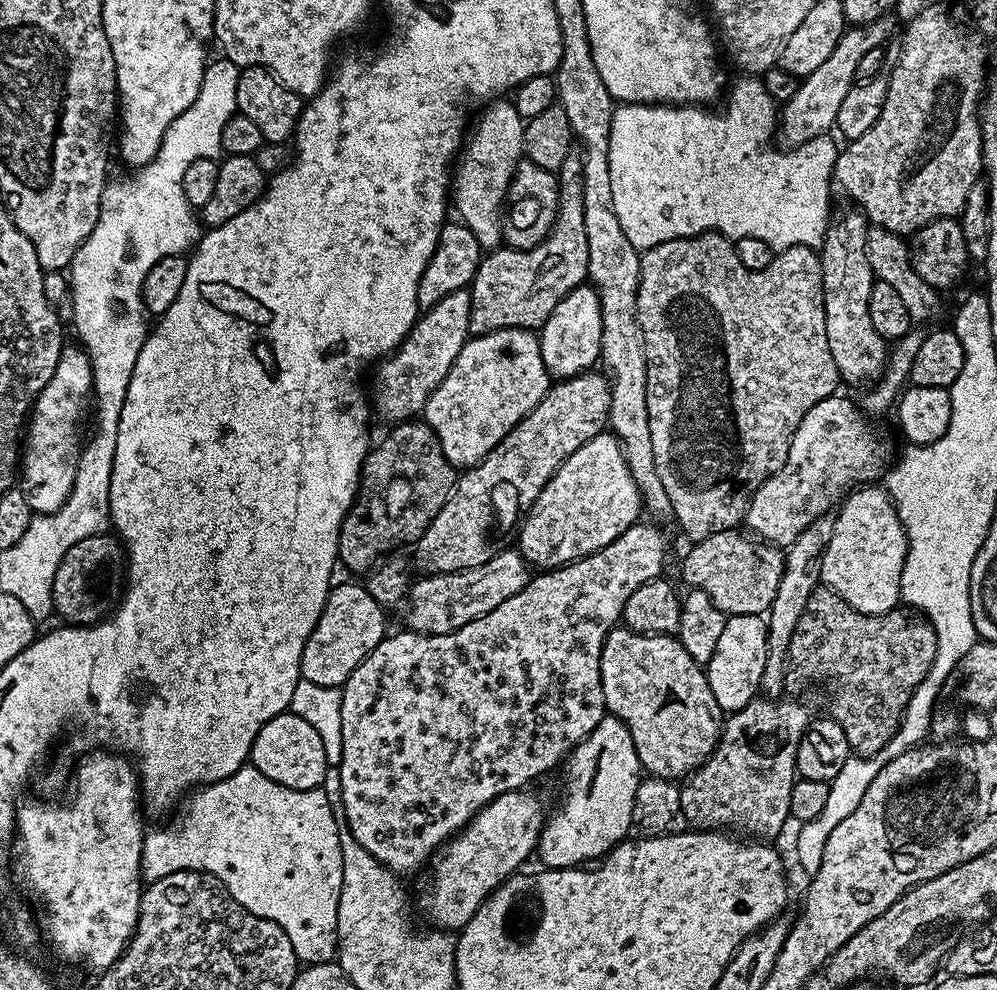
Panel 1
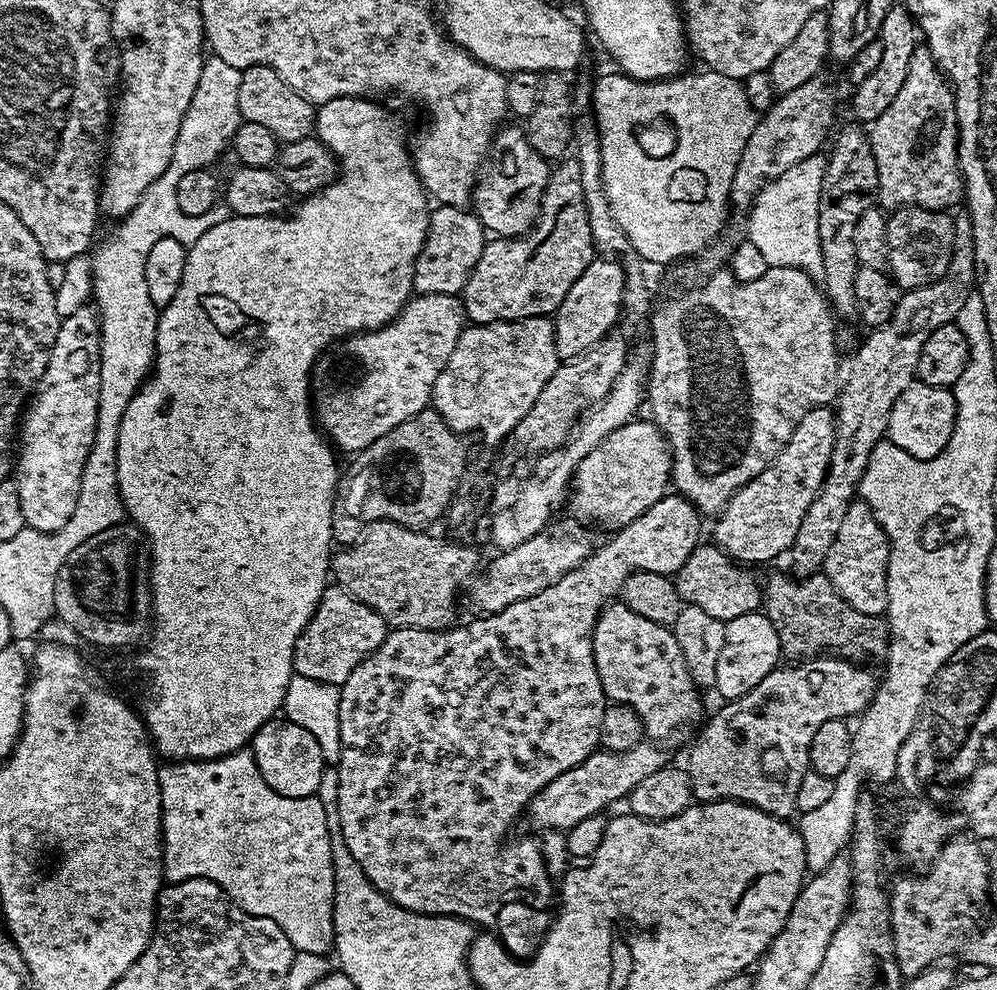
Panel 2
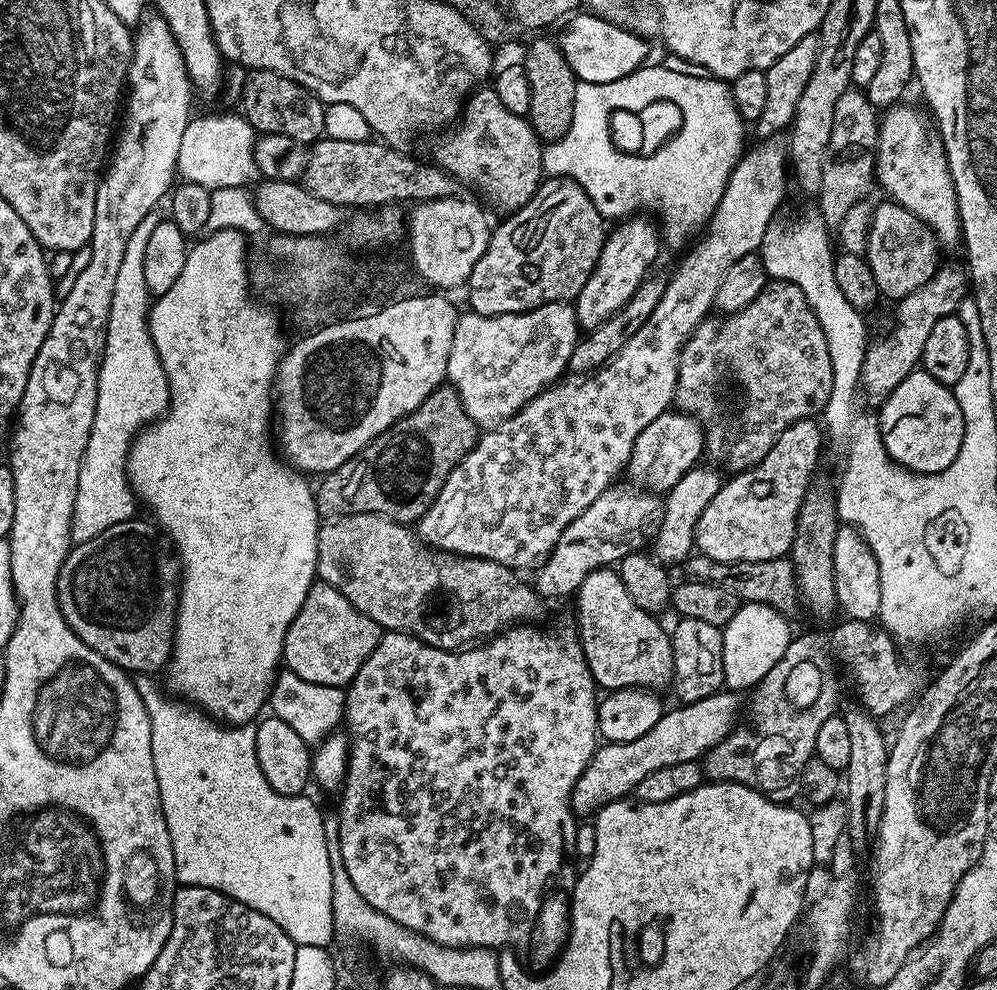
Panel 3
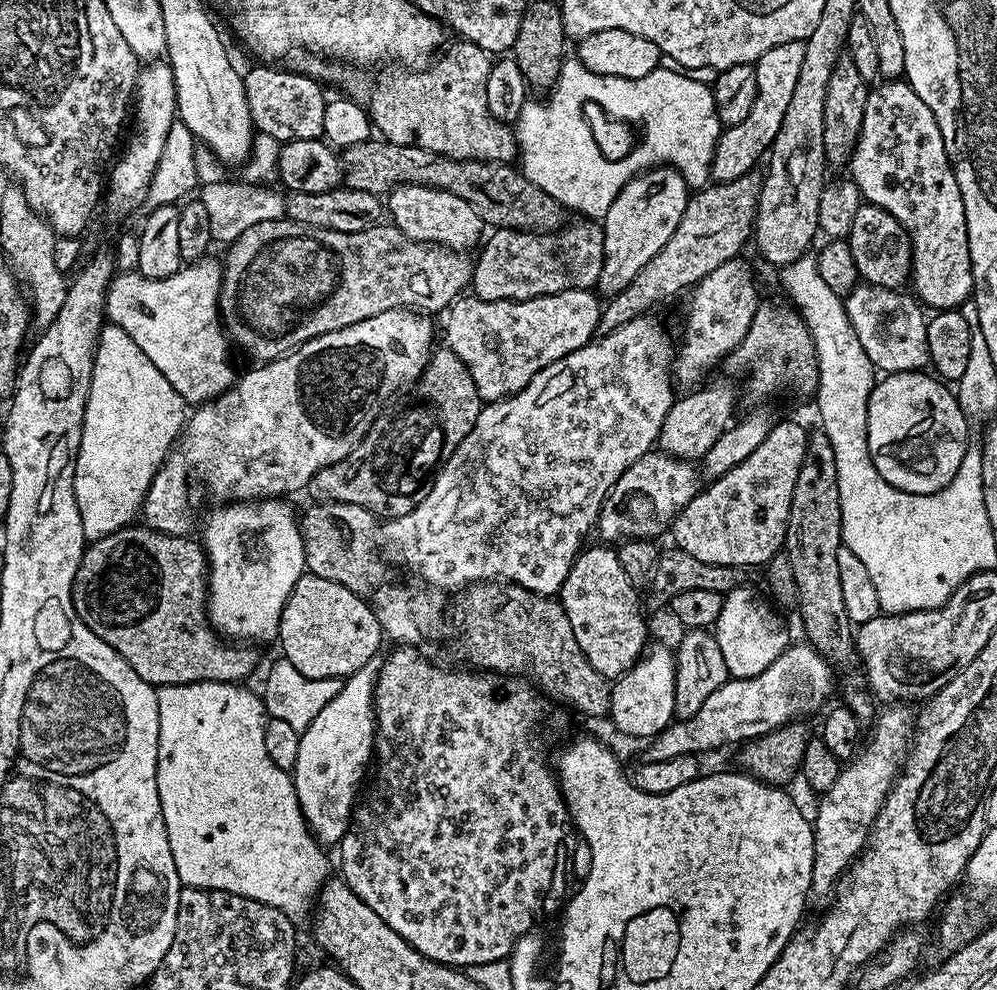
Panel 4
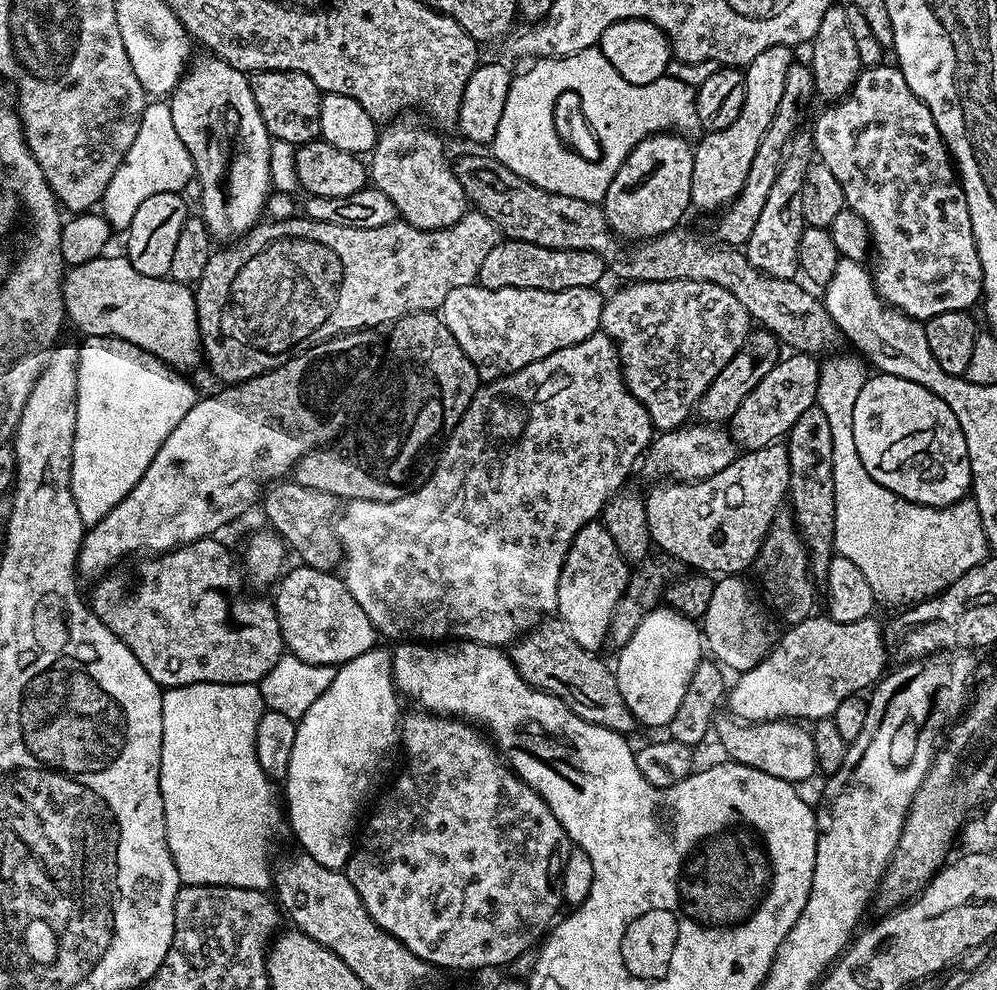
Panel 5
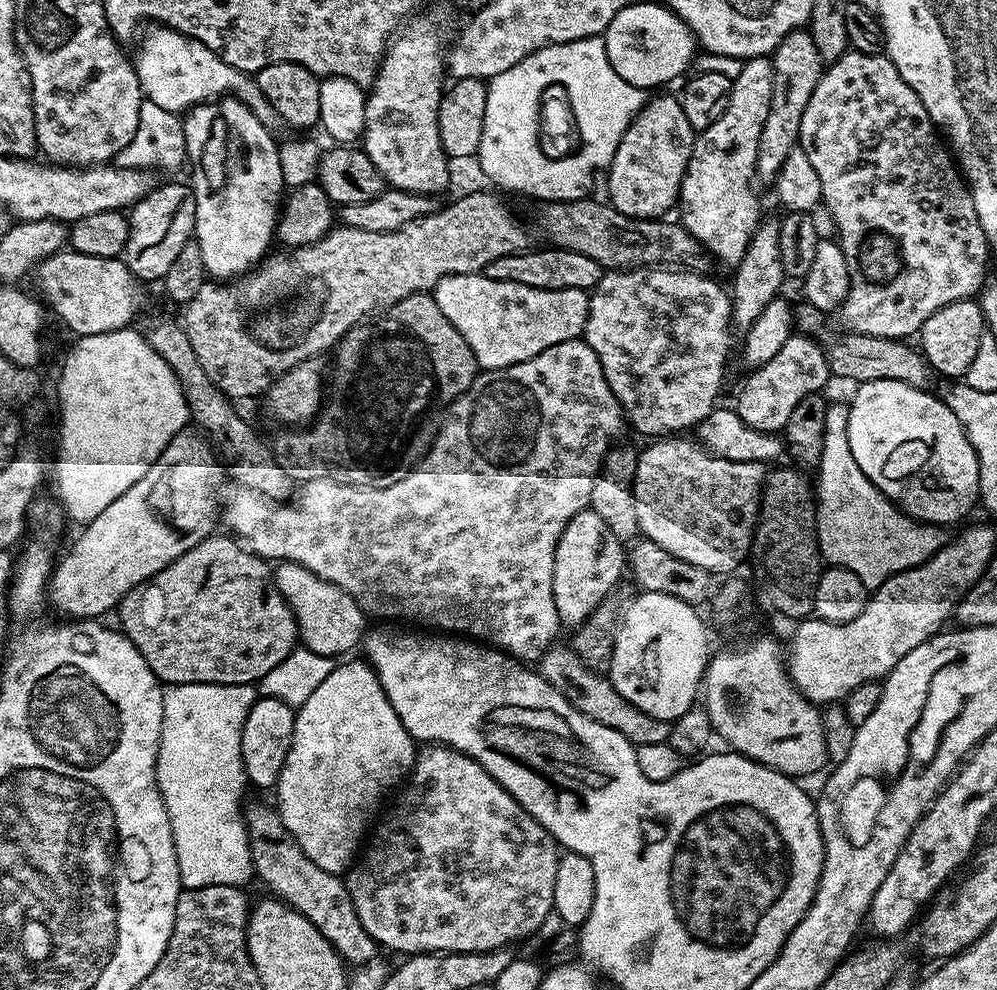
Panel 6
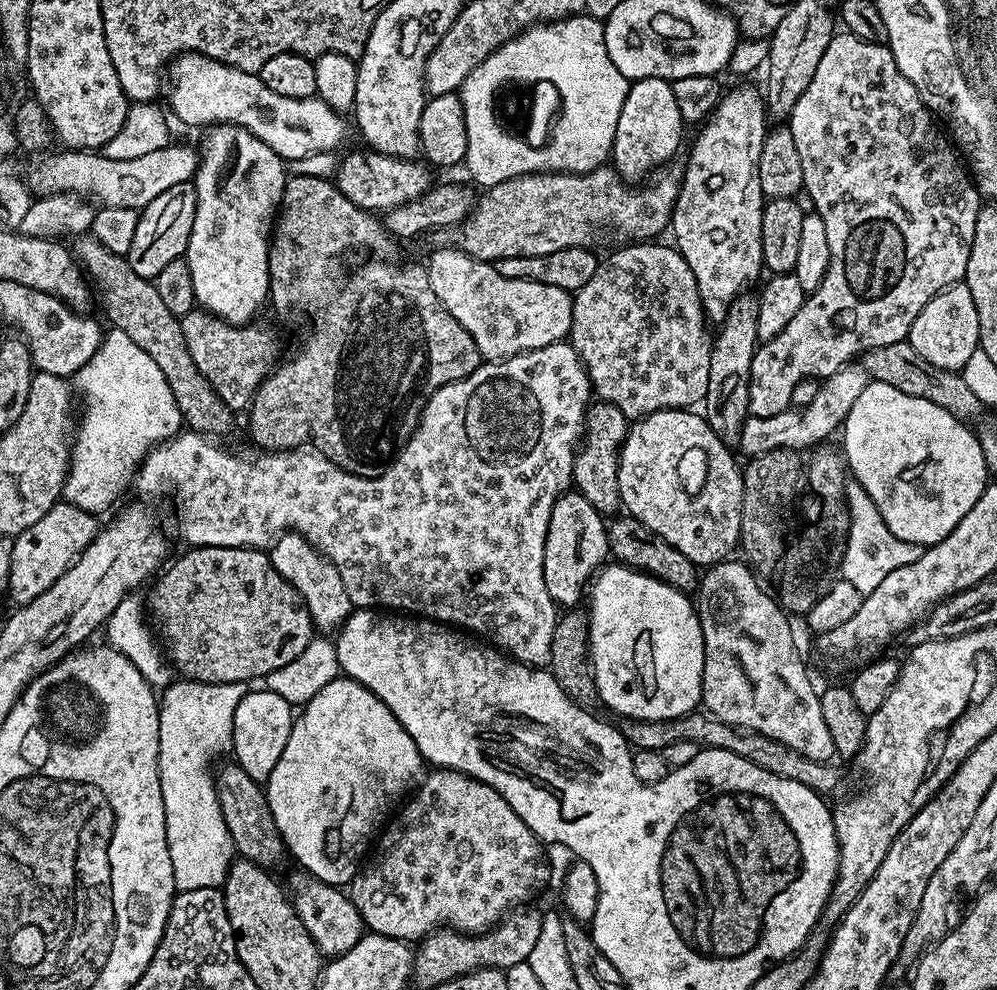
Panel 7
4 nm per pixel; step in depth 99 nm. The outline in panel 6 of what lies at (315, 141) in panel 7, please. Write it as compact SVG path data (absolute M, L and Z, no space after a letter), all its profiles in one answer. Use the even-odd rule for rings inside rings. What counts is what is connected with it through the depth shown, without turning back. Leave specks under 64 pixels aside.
M163 26L149 28L152 29L145 34L140 49L136 56L134 55L134 63L140 88L150 102L162 106L163 110L184 114L195 104L234 96L263 124L272 126L275 125L274 122L277 123L275 110L270 106L270 102L266 102L262 90L249 73L222 62L222 58L218 58L214 50L210 50L202 42L183 36L181 32Z

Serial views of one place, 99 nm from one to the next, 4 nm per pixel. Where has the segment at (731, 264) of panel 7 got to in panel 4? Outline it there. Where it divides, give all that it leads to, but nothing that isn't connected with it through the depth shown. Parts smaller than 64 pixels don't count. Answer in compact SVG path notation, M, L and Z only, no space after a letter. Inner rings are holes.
M803 40L782 42L774 50L766 50L755 62L757 74L757 97L744 122L725 127L720 133L712 159L711 179L716 182L737 180L757 167L756 163L765 159L771 149L774 138L782 130L782 118L790 106L790 97L794 95L794 86L798 83L798 74L802 74L802 62L806 59L806 46Z

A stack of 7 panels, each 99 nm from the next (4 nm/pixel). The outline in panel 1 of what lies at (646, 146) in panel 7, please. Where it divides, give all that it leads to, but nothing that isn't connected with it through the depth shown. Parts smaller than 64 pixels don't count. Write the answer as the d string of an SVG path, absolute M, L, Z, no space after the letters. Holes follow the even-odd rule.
M585 282L579 288L570 290L570 294L566 294L566 298L554 306L538 335L542 362L549 377L562 381L589 371L599 361L602 346L602 310L596 289L591 283Z

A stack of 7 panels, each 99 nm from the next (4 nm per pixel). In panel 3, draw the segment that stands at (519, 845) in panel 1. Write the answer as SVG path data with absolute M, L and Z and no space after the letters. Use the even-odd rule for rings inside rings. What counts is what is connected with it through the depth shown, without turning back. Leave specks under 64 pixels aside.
M721 690L698 702L675 706L676 708L670 709L665 716L657 715L654 726L650 726L650 730L646 730L642 738L634 738L634 742L601 743L572 790L573 813L584 818L587 812L588 815L595 813L597 808L607 806L611 800L625 799L629 794L635 793L642 778L654 774L654 770L662 770L662 766L699 761L736 727L740 699L741 697L731 690Z

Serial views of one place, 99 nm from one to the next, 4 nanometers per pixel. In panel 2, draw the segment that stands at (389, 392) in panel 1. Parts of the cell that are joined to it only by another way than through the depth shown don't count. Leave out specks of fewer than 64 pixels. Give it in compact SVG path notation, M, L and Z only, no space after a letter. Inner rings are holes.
M416 294L389 324L375 328L372 332L357 332L339 341L336 368L330 369L325 376L323 367L312 369L310 392L314 397L314 412L319 427L331 437L337 449L345 448L351 454L358 454L378 442L378 438L390 434L390 430L402 422L416 420L423 413L420 411L429 407L434 382L438 382L438 374L442 374L450 354L454 354L454 346L465 327L464 302L459 295Z

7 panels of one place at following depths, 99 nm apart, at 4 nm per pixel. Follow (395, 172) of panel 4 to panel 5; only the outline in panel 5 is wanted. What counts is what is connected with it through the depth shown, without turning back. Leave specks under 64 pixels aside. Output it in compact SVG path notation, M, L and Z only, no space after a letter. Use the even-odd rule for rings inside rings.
M464 156L460 161L455 161L454 171L456 174L456 179L462 182L464 187L464 195L466 197L467 203L471 205L475 211L480 212L486 218L490 218L490 222L494 222L494 226L497 228L501 234L503 234L509 240L521 240L522 242L530 242L534 246L542 246L543 248L553 248L554 250L586 250L587 252L596 252L604 260L605 265L610 269L616 276L621 276L621 281L624 282L635 282L638 280L693 280L694 282L714 282L718 286L722 286L726 290L730 290L730 294L734 294L734 298L738 298L738 302L742 302L742 306L746 306L749 317L753 321L756 320L761 329L765 332L773 332L777 340L780 341L781 345L785 349L791 350L796 354L820 354L823 348L828 348L832 344L832 339L838 336L838 331L836 324L831 320L830 314L827 313L826 306L824 305L823 299L819 295L816 296L811 287L805 286L799 279L787 280L786 278L774 278L767 276L766 274L758 271L750 264L747 260L747 254L744 250L739 247L722 244L719 242L713 242L711 239L703 240L700 236L695 236L690 229L684 228L685 226L677 226L664 232L660 236L652 236L649 240L637 240L635 242L625 243L621 237L617 236L615 232L612 231L612 227L608 225L608 219L604 216L603 207L600 204L595 204L594 202L586 202L582 198L570 198L566 194L554 194L551 188L539 188L534 186L534 182L528 176L520 176L517 174L513 168L509 168L507 163L503 159L497 158L495 160L492 156Z

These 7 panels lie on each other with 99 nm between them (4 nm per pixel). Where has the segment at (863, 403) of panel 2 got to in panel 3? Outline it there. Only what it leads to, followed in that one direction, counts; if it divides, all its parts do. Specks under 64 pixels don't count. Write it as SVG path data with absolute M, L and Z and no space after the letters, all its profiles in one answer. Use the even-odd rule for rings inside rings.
M945 263L924 286L920 286L895 305L896 325L889 330L888 336L878 342L873 341L863 358L860 386L869 405L883 404L889 394L896 390L898 382L917 371L922 350L926 346L926 337L929 336L930 330L934 330L938 318L953 315L959 309L960 303L966 299L967 292L964 291L969 291L970 276L961 265L960 268L956 264Z

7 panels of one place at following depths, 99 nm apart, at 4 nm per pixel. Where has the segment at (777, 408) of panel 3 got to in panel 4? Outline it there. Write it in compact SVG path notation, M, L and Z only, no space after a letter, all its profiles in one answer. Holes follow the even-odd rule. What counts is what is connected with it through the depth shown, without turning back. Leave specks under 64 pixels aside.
M761 303L754 314L754 322L750 322L750 330L746 330L746 338L742 338L740 345L726 357L726 364L734 371L745 372L752 379L748 392L754 399L760 400L756 402L764 402L775 392L786 391L788 384L794 391L808 397L815 393L818 386L814 338L795 307L784 304Z

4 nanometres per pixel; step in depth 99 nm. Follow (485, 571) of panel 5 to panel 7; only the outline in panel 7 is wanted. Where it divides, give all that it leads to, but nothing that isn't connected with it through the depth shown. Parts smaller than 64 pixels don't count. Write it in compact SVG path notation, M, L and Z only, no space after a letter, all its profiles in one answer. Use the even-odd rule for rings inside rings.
M561 342L559 344L551 344L550 346L542 346L538 350L533 352L524 352L520 356L512 356L509 360L503 362L492 362L487 365L487 367L492 371L492 374L508 374L508 376L514 376L518 380L522 380L524 384L528 384L530 380L530 390L536 394L536 398L540 398L542 402L542 408L544 408L544 420L546 420L546 434L542 436L540 444L536 446L536 450L532 450L530 456L526 456L526 460L516 466L514 470L480 470L482 466L478 466L478 460L474 460L472 454L468 454L468 448L466 448L466 442L464 438L458 438L458 432L460 436L464 436L464 430L462 430L462 410L458 414L458 398L462 400L462 394L458 396L458 392L464 392L464 404L470 396L470 390L474 388L474 384L481 384L484 379L482 378L482 367L476 368L473 370L469 376L463 376L461 380L452 380L449 384L444 384L436 390L436 393L432 396L429 396L428 401L424 404L424 412L420 416L420 425L416 427L416 432L412 437L404 443L404 447L396 453L394 459L385 467L384 471L378 476L355 476L349 472L344 472L337 466L334 462L330 462L330 458L323 456L321 452L315 450L289 450L287 452L270 452L267 450L261 451L260 456L235 456L232 452L227 452L224 448L219 448L217 441L215 439L209 438L204 435L203 432L194 432L191 430L181 431L179 434L172 437L171 440L163 441L156 445L151 452L145 456L144 461L140 464L139 468L136 469L134 473L134 488L141 492L144 496L160 496L163 492L169 492L170 495L176 496L176 504L180 507L180 536L185 540L185 545L191 546L193 548L259 548L261 550L267 549L269 546L276 543L277 536L282 532L287 532L289 530L294 532L299 532L301 536L305 536L308 541L310 541L314 547L320 551L323 556L326 556L330 563L336 567L338 574L342 574L342 586L346 586L346 594L350 594L350 602L356 608L370 608L373 610L399 610L404 614L415 614L420 618L427 618L430 620L439 620L441 624L447 624L449 626L455 626L461 630L467 630L469 633L475 634L477 637L483 638L487 643L497 647L501 652L512 657L513 660L518 660L522 664L531 664L534 668L544 668L548 664L548 659L550 658L550 642L554 638L554 626L556 625L558 619L558 605L550 598L550 594L546 590L546 578L542 574L542 558L544 557L544 547L546 546L546 530L550 526L550 514L554 510L554 502L559 496L563 496L565 492L569 491L573 487L572 483L572 464L576 460L576 452L574 449L577 447L578 441L581 439L582 432L578 427L578 416L576 420L576 412L583 413L585 409L589 407L590 400L587 400L587 396L590 396L590 385L588 382L588 371L585 370L583 364L580 362L579 356L576 355L575 350L573 350L571 343Z

